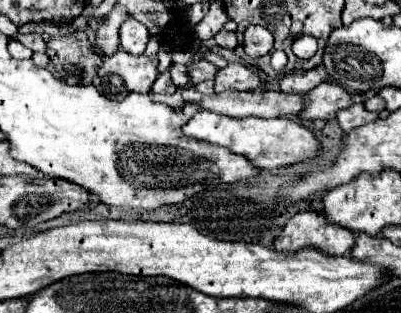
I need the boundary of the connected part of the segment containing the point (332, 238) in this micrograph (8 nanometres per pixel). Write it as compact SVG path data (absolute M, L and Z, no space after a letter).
M299 212L285 226L283 234L273 240L275 250L299 250L315 246L329 256L345 256L355 236L351 230L331 226L317 212Z

